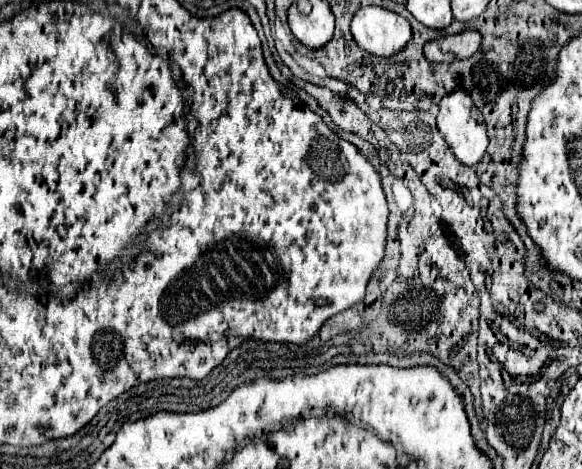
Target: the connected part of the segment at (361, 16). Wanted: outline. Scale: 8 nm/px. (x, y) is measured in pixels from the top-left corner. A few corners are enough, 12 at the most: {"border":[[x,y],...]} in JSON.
{"border":[[365,6],[351,34],[361,50],[389,58],[409,44],[411,24]]}

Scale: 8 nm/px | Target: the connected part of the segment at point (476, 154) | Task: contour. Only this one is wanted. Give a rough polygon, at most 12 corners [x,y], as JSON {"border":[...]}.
{"border":[[463,90],[439,102],[437,128],[461,164],[477,166],[487,128]]}

